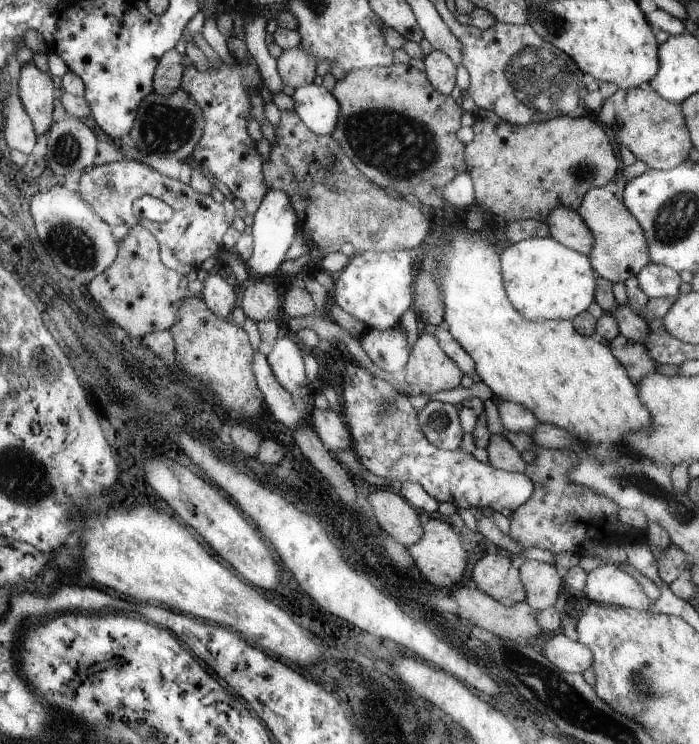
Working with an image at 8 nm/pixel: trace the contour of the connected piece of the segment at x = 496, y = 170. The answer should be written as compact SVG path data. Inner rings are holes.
M477 109L473 114L475 137L466 145L465 159L474 186L474 204L508 223L526 219L546 222L550 211L558 207L577 211L586 192L608 184L620 172L614 146L596 118L563 116L518 126L489 110Z

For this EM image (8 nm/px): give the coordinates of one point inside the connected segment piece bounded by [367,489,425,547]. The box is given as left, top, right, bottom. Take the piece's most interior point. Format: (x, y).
(392, 513)

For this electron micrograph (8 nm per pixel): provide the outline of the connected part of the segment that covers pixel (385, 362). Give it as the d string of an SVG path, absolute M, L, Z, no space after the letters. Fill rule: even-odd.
M400 325L383 331L366 330L358 339L378 368L403 376L411 350L406 331Z

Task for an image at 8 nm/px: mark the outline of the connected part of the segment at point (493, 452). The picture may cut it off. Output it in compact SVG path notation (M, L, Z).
M492 433L489 438L487 451L490 464L497 469L504 469L511 473L524 473L526 463L521 453L514 448L506 436Z

